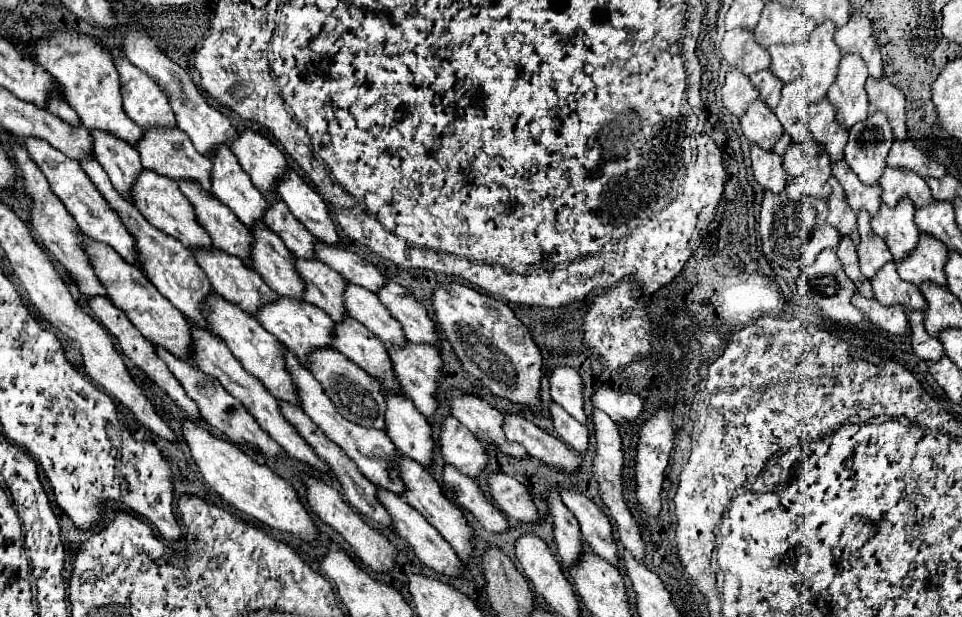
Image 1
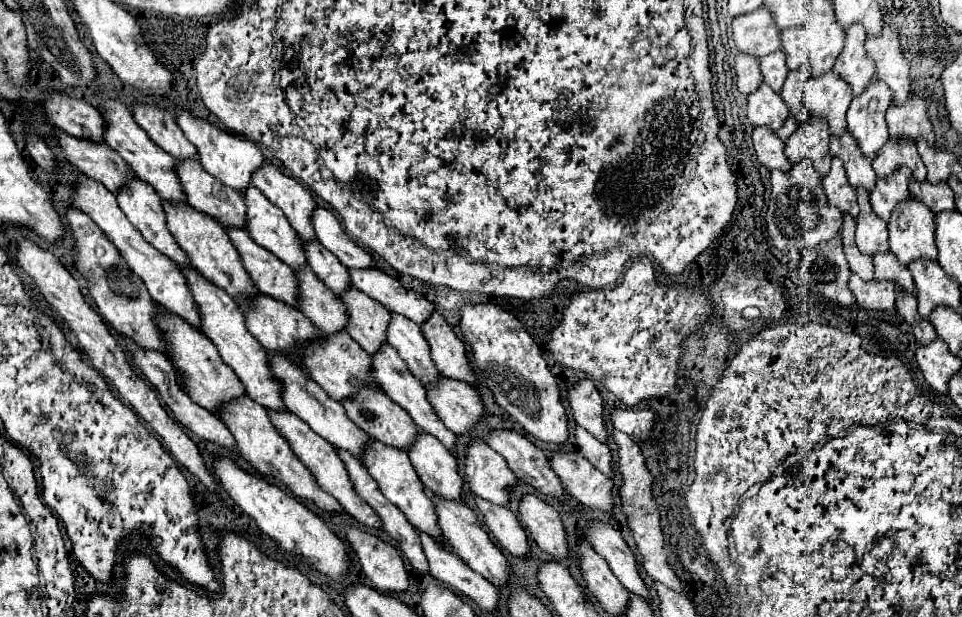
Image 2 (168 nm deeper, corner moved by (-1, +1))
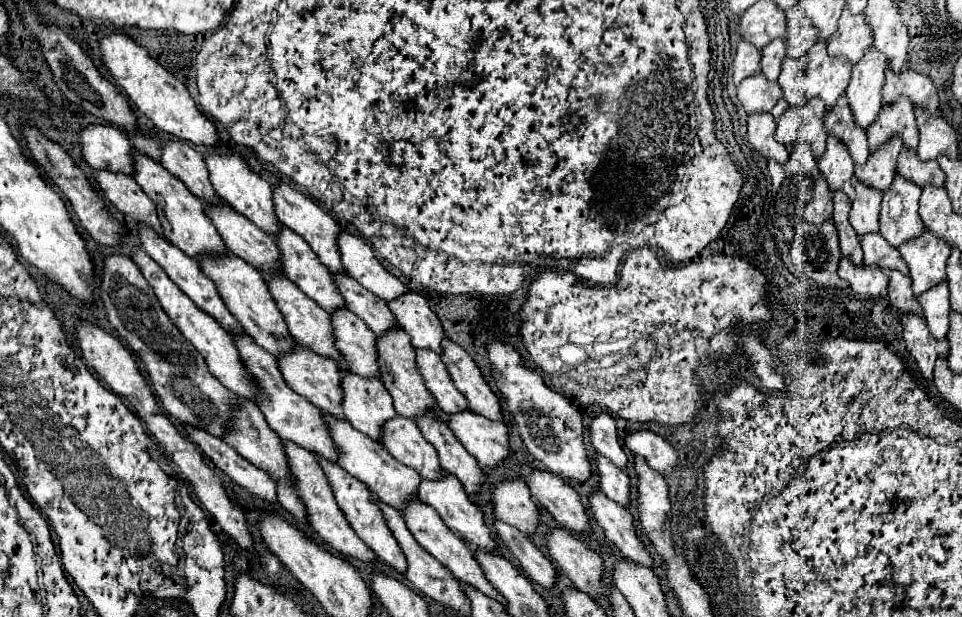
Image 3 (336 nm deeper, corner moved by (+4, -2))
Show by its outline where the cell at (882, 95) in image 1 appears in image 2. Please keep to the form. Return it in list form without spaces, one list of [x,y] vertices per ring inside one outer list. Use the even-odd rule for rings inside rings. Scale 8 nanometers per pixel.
[[[884,23],[880,35],[866,37],[866,51],[876,61],[876,71],[878,71],[876,77],[892,89],[898,105],[904,103],[910,93],[910,81],[908,81],[910,65],[902,55],[898,31],[888,27],[888,23]]]

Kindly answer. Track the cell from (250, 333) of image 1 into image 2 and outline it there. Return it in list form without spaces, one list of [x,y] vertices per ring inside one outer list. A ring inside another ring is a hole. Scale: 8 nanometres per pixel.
[[[270,355],[270,361],[272,361],[272,371],[274,375],[284,383],[284,393],[282,393],[282,399],[286,403],[286,407],[290,409],[290,413],[294,413],[296,417],[300,417],[304,423],[310,425],[310,429],[314,433],[318,433],[322,439],[326,439],[328,443],[332,443],[336,449],[342,449],[342,451],[348,451],[352,453],[356,459],[362,459],[364,455],[364,449],[366,445],[372,441],[372,437],[362,431],[360,427],[356,427],[346,411],[344,411],[344,405],[330,399],[324,389],[320,385],[316,385],[312,379],[304,379],[304,373],[300,367],[296,367],[290,359],[286,357],[280,357],[280,355]]]

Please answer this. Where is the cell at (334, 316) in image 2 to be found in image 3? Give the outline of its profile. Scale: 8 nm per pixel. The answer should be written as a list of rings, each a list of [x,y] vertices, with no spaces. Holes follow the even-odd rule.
[[[337,308],[331,312],[331,328],[335,334],[335,348],[349,370],[367,378],[379,376],[379,366],[375,366],[375,334],[367,324],[347,308]]]

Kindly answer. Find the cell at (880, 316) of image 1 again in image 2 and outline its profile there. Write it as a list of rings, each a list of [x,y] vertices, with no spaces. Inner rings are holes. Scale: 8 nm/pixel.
[[[850,275],[848,285],[860,307],[896,313],[896,285],[892,281],[862,281],[858,275]]]

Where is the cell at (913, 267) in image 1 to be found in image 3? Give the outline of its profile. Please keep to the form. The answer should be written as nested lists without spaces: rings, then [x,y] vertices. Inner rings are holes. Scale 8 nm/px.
[[[895,176],[895,182],[883,194],[879,234],[891,246],[899,248],[901,244],[913,238],[919,238],[925,232],[925,226],[917,212],[919,196],[921,196],[919,186],[911,182],[903,182],[903,178],[897,178],[897,176]]]

